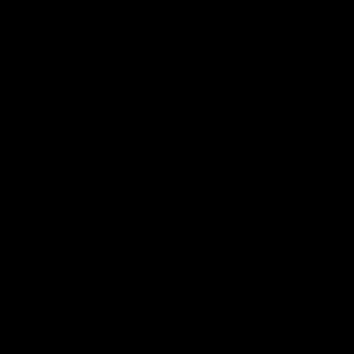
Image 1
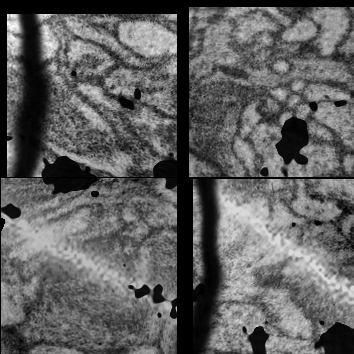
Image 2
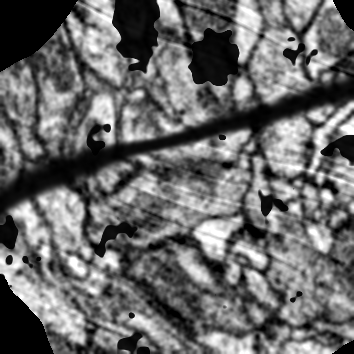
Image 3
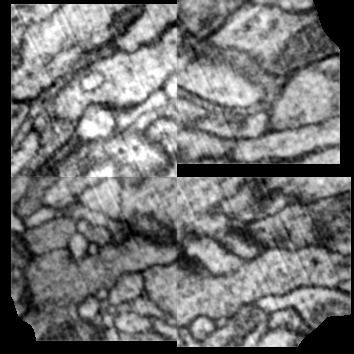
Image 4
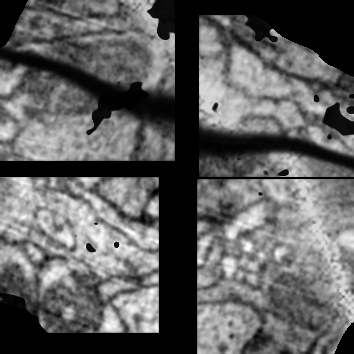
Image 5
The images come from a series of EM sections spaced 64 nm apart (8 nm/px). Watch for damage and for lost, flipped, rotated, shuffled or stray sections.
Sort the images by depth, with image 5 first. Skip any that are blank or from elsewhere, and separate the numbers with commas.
5, 2, 3, 4

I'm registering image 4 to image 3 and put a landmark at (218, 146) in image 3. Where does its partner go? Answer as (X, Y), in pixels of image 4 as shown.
(188, 219)

